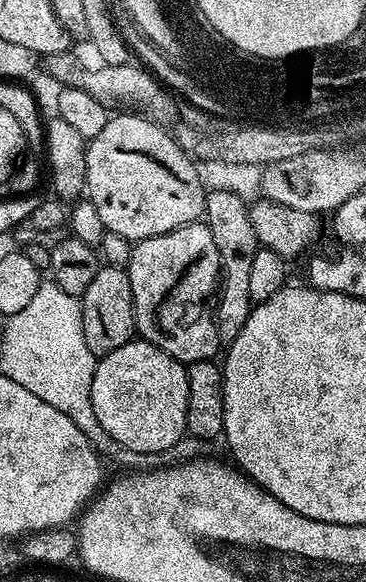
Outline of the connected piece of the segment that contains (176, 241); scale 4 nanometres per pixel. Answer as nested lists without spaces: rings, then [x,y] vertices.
[[[204,223],[184,225],[170,233],[148,237],[134,244],[127,272],[131,279],[136,332],[144,340],[161,349],[161,343],[155,343],[155,339],[151,339],[157,335],[157,331],[155,331],[157,303],[163,303],[161,299],[167,293],[169,283],[175,283],[175,279],[179,279],[179,277],[181,277],[181,281],[205,283],[205,279],[201,279],[201,273],[197,273],[195,269],[203,269],[203,265],[215,265],[215,261],[221,261],[219,251],[214,251],[213,246],[215,246],[215,239],[211,239],[211,231]]]

